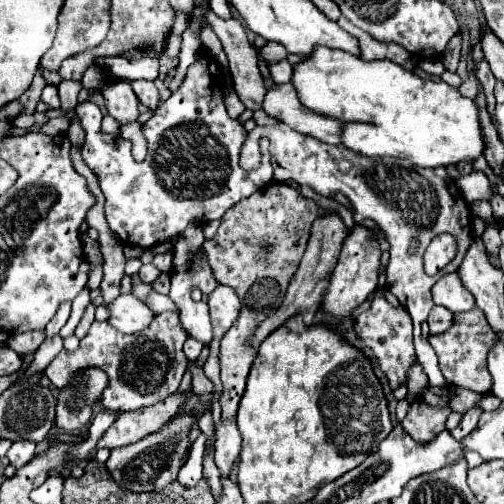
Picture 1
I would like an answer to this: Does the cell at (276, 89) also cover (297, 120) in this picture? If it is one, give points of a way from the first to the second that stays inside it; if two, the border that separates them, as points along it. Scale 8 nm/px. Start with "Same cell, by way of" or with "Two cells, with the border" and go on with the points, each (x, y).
Same cell, by way of (284, 105)

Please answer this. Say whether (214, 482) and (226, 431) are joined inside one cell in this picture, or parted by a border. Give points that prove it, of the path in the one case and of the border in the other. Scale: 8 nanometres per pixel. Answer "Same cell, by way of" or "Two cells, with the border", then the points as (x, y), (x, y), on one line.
Two cells, with the border (214, 444), (214, 460), (215, 464), (217, 465), (217, 468), (219, 468), (219, 472), (221, 473), (221, 479)

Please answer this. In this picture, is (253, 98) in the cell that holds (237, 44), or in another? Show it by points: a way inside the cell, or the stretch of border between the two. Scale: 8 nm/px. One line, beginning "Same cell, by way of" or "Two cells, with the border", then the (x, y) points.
Same cell, by way of (252, 70)

